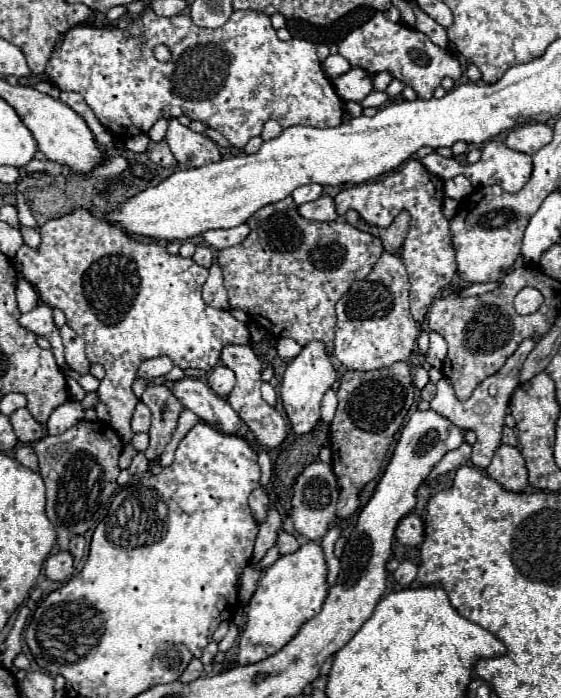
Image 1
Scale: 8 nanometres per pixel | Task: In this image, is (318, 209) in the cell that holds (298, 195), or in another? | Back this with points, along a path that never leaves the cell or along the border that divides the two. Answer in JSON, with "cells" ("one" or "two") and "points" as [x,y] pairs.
{"cells":"two","points":[[299,205],[306,204],[307,202],[313,202],[313,200],[318,200],[322,195],[324,195]]}

